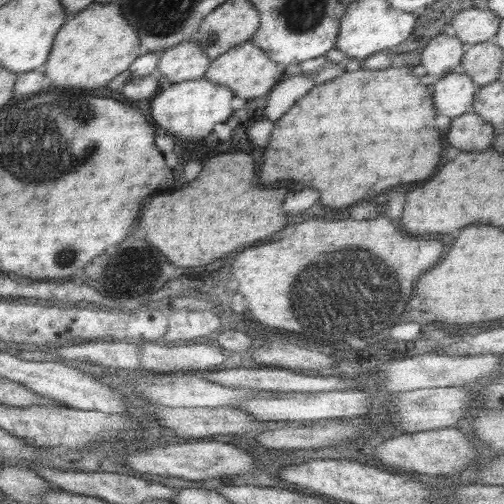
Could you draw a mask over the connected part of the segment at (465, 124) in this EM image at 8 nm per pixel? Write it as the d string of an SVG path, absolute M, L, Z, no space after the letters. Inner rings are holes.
M464 113L451 120L448 130L448 142L462 152L482 152L490 150L497 132L495 128L479 114Z

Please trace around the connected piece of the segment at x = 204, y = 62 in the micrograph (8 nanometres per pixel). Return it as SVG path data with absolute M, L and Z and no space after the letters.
M186 41L160 52L157 64L162 85L202 79L211 58L196 41Z

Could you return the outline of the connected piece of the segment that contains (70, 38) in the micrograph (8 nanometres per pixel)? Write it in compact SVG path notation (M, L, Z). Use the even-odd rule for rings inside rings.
M94 2L84 10L69 16L65 21L54 37L50 54L43 64L42 70L46 78L54 86L60 86L60 88L98 88L98 86L105 88L110 80L125 70L129 70L132 62L140 56L140 44L138 34L123 17L118 2L104 4Z

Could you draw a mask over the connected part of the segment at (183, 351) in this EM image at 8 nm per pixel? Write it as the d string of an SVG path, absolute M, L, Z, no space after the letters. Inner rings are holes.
M142 344L139 351L140 366L152 372L210 372L226 360L218 346L184 344L160 346Z

